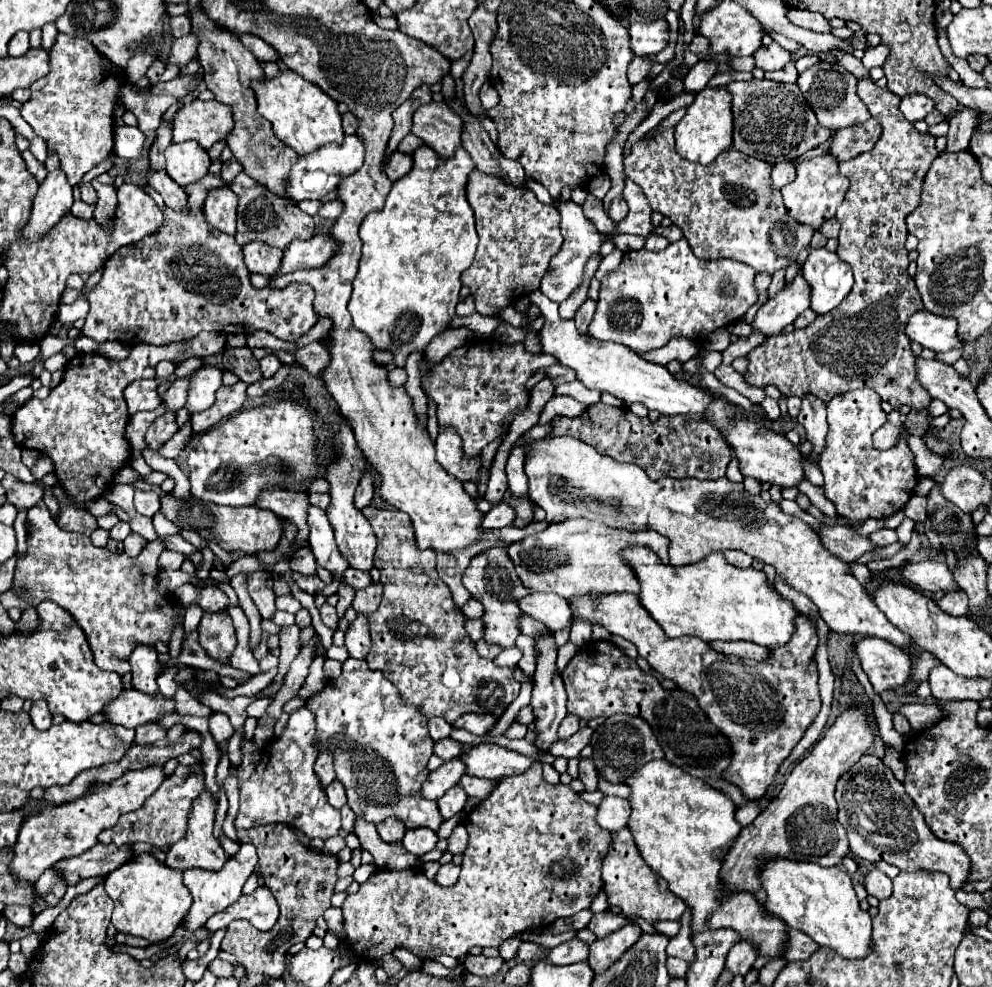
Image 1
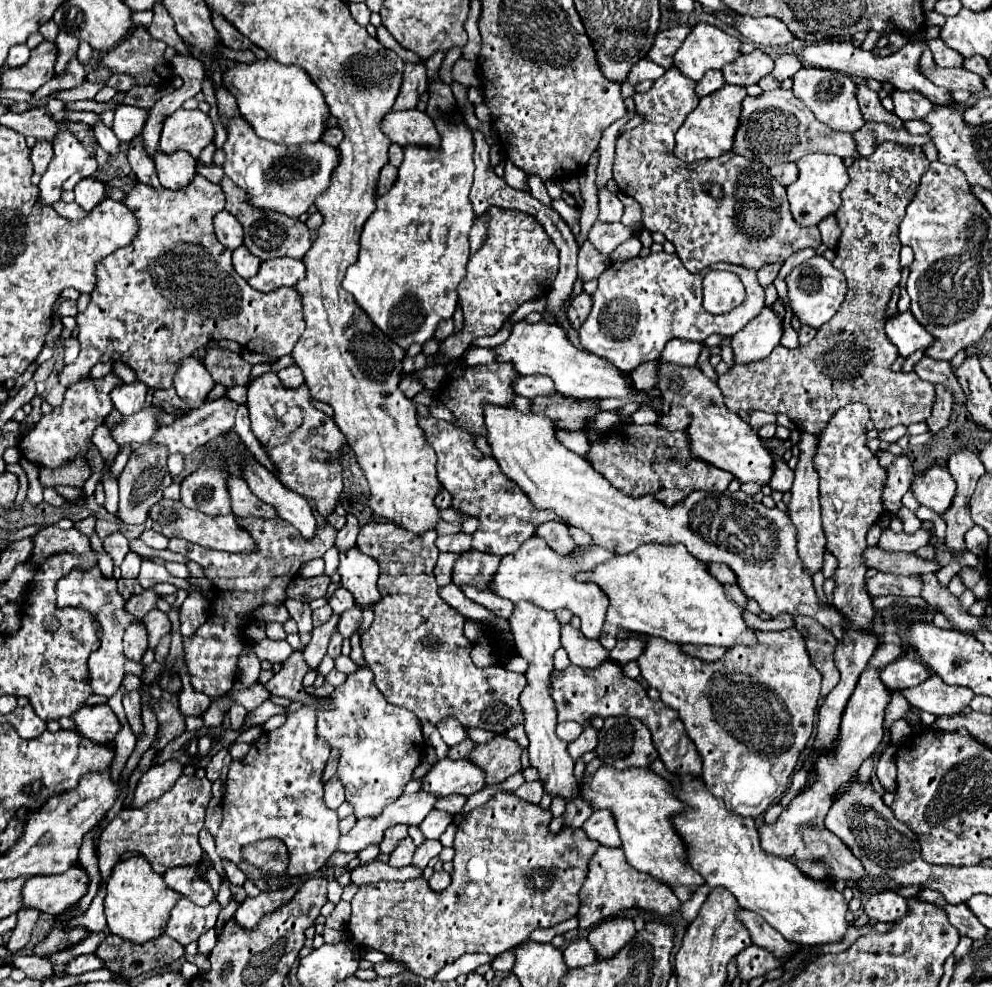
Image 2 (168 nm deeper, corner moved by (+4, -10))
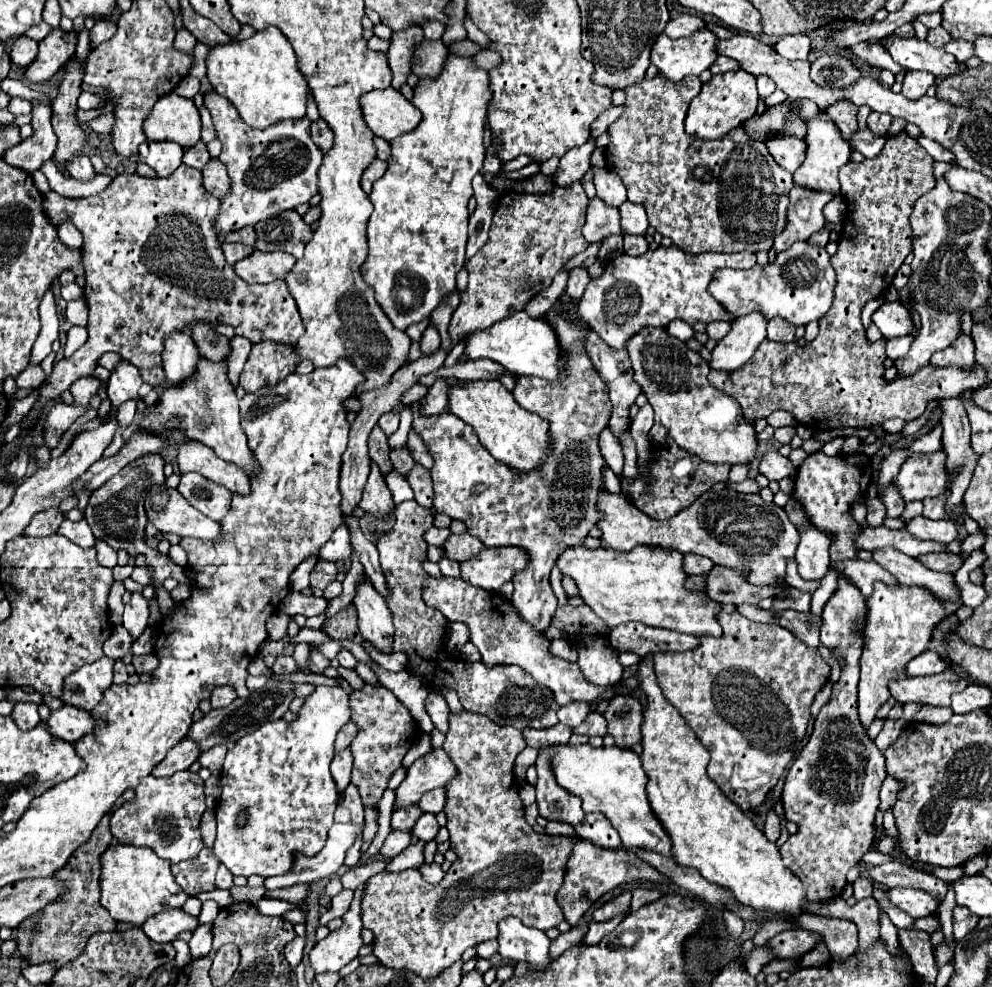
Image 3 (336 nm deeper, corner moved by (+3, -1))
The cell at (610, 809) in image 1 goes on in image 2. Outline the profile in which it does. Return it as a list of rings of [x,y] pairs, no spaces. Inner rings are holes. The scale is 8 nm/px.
[[[595,811],[581,827],[589,839],[595,839],[599,845],[605,847],[619,847],[619,833],[615,827],[615,819],[611,813]]]

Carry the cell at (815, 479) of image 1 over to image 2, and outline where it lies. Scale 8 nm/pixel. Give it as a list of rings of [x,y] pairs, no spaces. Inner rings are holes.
[[[671,339],[671,341],[667,341],[667,345],[661,353],[661,361],[677,363],[677,365],[695,365],[701,349],[703,349],[703,343],[691,343],[685,339]]]

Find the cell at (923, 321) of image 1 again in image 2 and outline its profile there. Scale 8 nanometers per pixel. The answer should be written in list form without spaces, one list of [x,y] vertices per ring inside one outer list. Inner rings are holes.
[[[911,311],[897,313],[885,321],[885,333],[897,347],[901,357],[909,357],[913,351],[925,351],[935,339],[915,321]]]

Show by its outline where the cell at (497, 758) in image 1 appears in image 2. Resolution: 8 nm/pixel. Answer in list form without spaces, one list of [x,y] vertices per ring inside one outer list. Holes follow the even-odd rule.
[[[437,761],[421,779],[421,791],[445,797],[451,793],[473,795],[485,787],[485,775],[471,761]]]

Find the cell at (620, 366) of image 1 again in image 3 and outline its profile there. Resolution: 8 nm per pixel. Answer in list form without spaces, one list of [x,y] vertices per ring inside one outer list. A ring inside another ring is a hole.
[[[524,310],[496,322],[490,330],[480,330],[480,332],[470,334],[466,338],[464,352],[472,360],[478,360],[478,358],[494,360],[518,376],[532,374],[532,376],[552,380],[552,382],[562,378],[562,366],[560,366],[562,346],[560,346],[560,340],[558,340],[554,326],[544,318],[540,318],[540,320],[530,318]]]

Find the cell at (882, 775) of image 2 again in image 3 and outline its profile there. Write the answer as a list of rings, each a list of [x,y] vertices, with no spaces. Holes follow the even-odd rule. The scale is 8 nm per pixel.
[[[888,776],[882,782],[882,788],[880,788],[880,810],[888,810],[888,808],[894,806],[900,788],[902,788],[902,784],[896,778],[892,778],[892,776]]]

